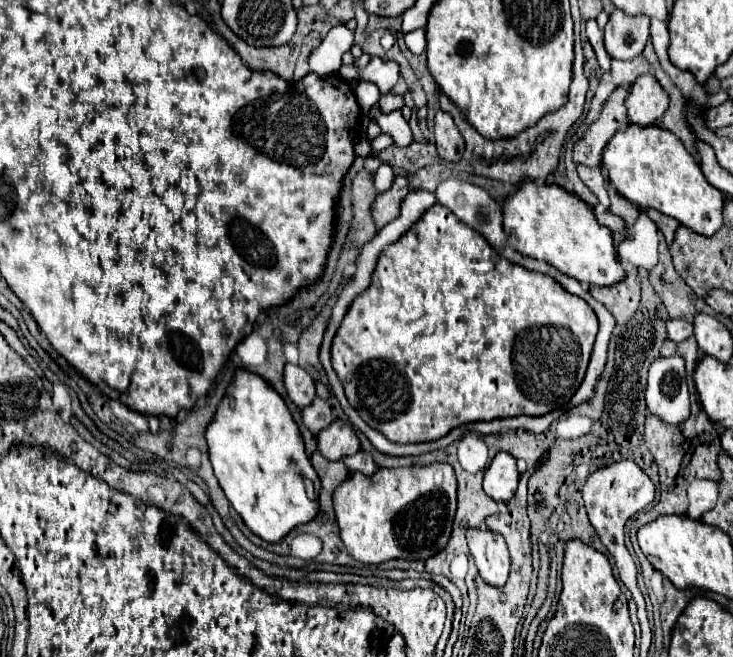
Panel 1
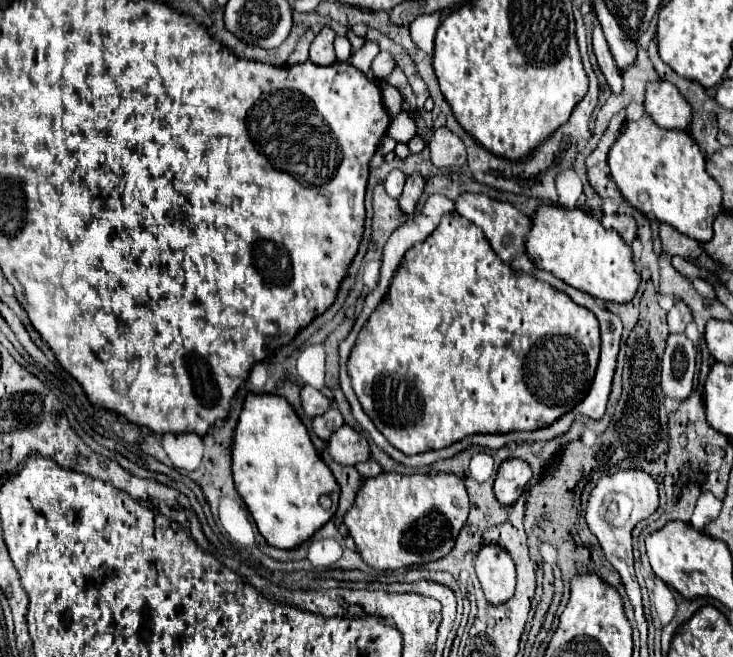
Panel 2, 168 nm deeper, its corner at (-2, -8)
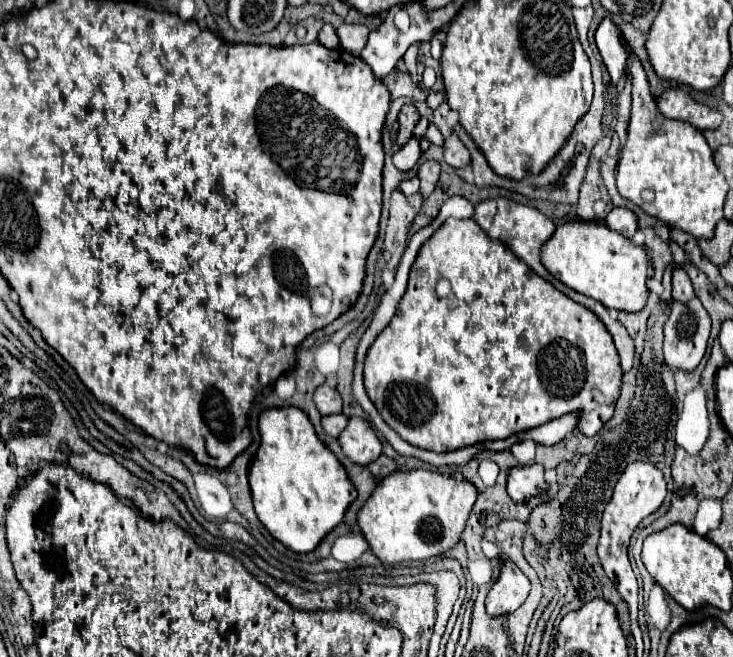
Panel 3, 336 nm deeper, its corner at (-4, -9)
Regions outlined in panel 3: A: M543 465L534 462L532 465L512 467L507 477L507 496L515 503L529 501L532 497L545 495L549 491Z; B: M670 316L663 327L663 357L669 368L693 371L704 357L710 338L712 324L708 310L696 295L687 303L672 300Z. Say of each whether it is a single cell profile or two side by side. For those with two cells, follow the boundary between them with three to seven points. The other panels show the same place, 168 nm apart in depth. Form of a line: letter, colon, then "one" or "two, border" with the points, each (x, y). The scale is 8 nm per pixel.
A: one
B: one

